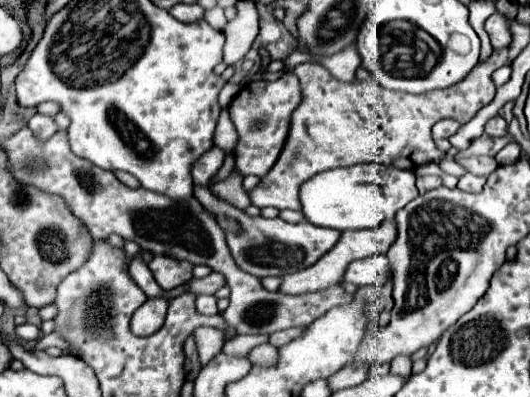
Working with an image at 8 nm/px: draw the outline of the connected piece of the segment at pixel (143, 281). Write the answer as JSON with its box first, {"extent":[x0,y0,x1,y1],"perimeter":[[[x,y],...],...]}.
{"extent":[129,250,188,299],"perimeter":[[[140,250],[129,265],[129,274],[136,284],[146,293],[148,298],[166,297],[172,299],[188,290],[188,283],[180,285],[170,291],[164,291],[156,283],[147,263],[142,260],[143,250]]]}

